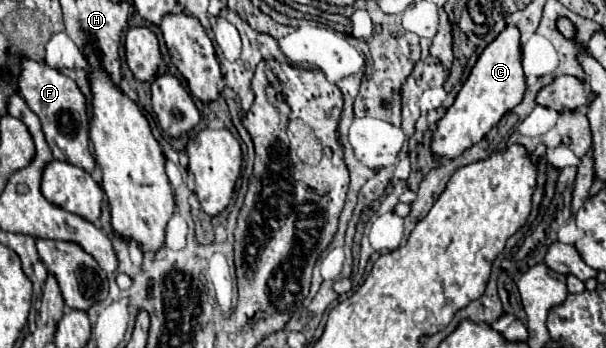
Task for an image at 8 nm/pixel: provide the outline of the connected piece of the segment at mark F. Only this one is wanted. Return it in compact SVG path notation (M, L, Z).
M21 59L19 73L19 95L25 99L27 107L41 119L43 135L53 151L53 157L59 161L73 163L87 173L93 173L95 159L89 151L89 117L85 107L85 97L77 89L75 81L65 77L61 71L49 67L47 63L39 63L33 59Z

